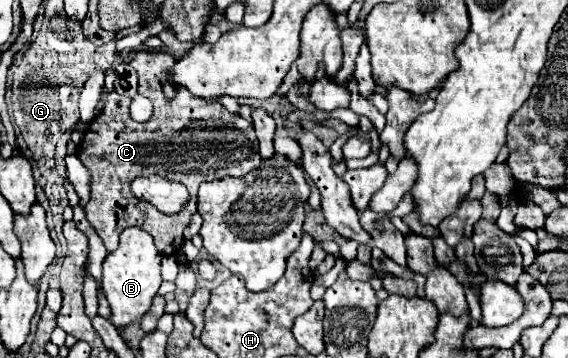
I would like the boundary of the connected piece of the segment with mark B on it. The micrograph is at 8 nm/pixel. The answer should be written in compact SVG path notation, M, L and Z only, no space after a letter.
M139 227L125 229L121 233L119 247L109 253L103 261L103 291L111 307L109 321L123 329L131 325L133 321L139 321L151 307L153 297L157 295L157 289L161 285L161 255L155 249L151 235Z

